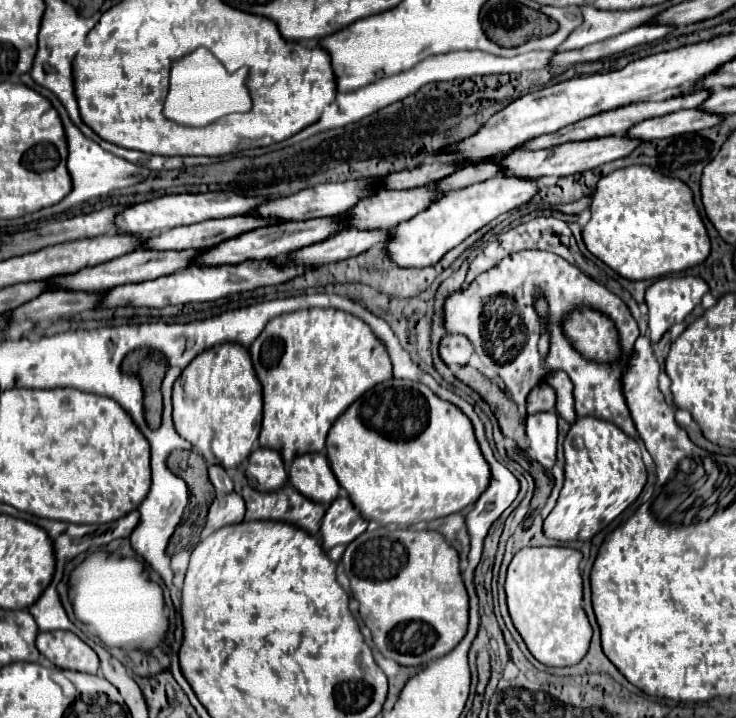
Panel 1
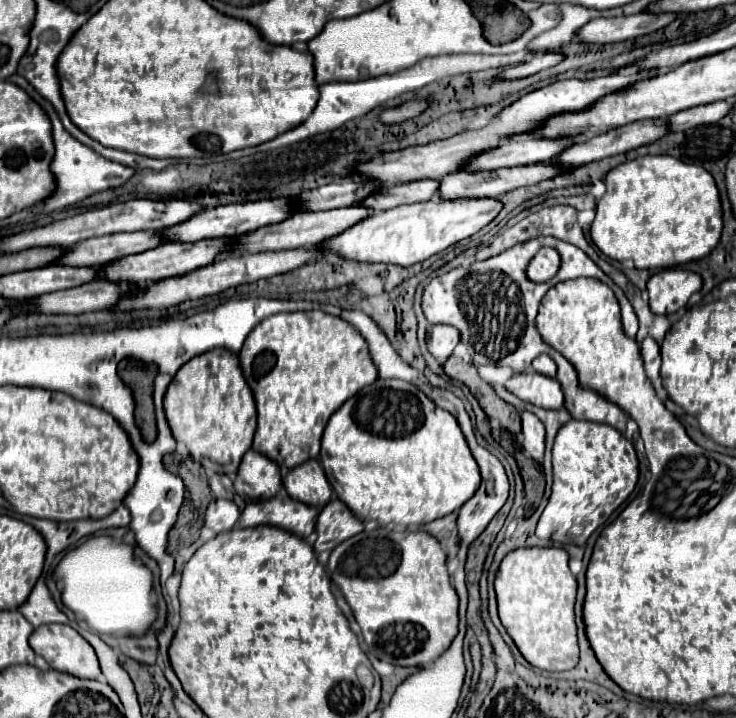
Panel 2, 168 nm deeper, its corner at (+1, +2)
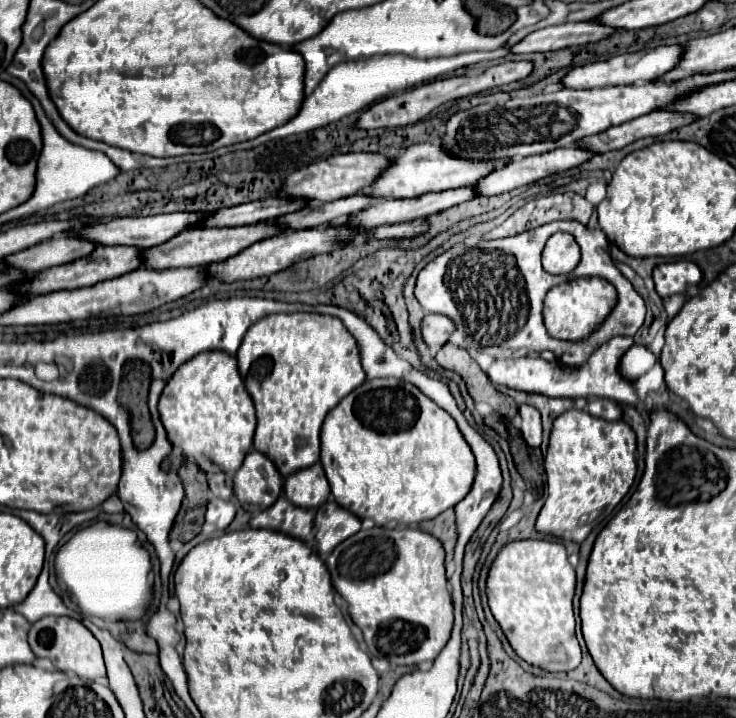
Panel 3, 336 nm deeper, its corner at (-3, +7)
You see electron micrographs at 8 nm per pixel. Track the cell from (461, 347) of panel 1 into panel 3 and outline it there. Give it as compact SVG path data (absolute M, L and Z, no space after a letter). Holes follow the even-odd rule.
M425 315L421 321L423 341L429 345L433 355L449 341L453 331L455 331L455 323L445 315Z

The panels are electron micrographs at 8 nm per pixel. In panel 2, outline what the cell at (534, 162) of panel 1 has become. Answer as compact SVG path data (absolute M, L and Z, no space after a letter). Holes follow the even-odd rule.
M539 162L531 166L517 166L517 168L501 168L495 172L457 172L457 174L447 174L439 182L439 198L497 198L505 192L511 192L521 186L531 186L541 180L559 176L561 170L549 162Z

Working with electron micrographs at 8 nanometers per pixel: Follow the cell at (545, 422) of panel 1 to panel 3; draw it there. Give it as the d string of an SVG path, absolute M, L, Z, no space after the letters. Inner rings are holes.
M519 405L519 415L523 419L521 433L523 433L523 439L527 441L527 445L541 447L543 427L541 427L541 415L537 413L537 409L533 409L531 405Z

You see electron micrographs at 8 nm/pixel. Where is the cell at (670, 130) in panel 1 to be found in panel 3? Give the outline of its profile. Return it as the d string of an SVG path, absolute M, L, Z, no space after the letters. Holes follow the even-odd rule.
M573 145L573 147L553 149L553 151L547 151L547 153L541 153L541 155L529 155L529 157L523 157L523 159L515 157L509 165L505 165L505 169L497 169L497 173L491 173L489 177L477 181L477 189L481 189L481 195L499 195L499 193L523 187L523 185L531 185L531 183L535 183L535 181L539 181L543 177L549 177L549 175L561 173L561 171L579 167L581 163L589 161L595 155L597 153L593 153L591 149L583 149L579 145Z

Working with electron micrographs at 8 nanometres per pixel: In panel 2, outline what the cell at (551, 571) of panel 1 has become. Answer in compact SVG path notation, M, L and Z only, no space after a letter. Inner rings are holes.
M515 548L495 574L495 594L501 624L513 638L523 658L541 670L563 672L577 666L577 626L575 626L575 592L577 582L567 566L563 548Z

